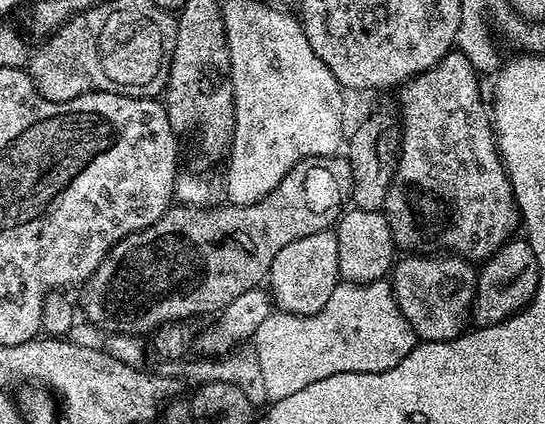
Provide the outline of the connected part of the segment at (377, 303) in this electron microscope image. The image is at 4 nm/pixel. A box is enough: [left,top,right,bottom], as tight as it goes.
[251,279,418,402]

